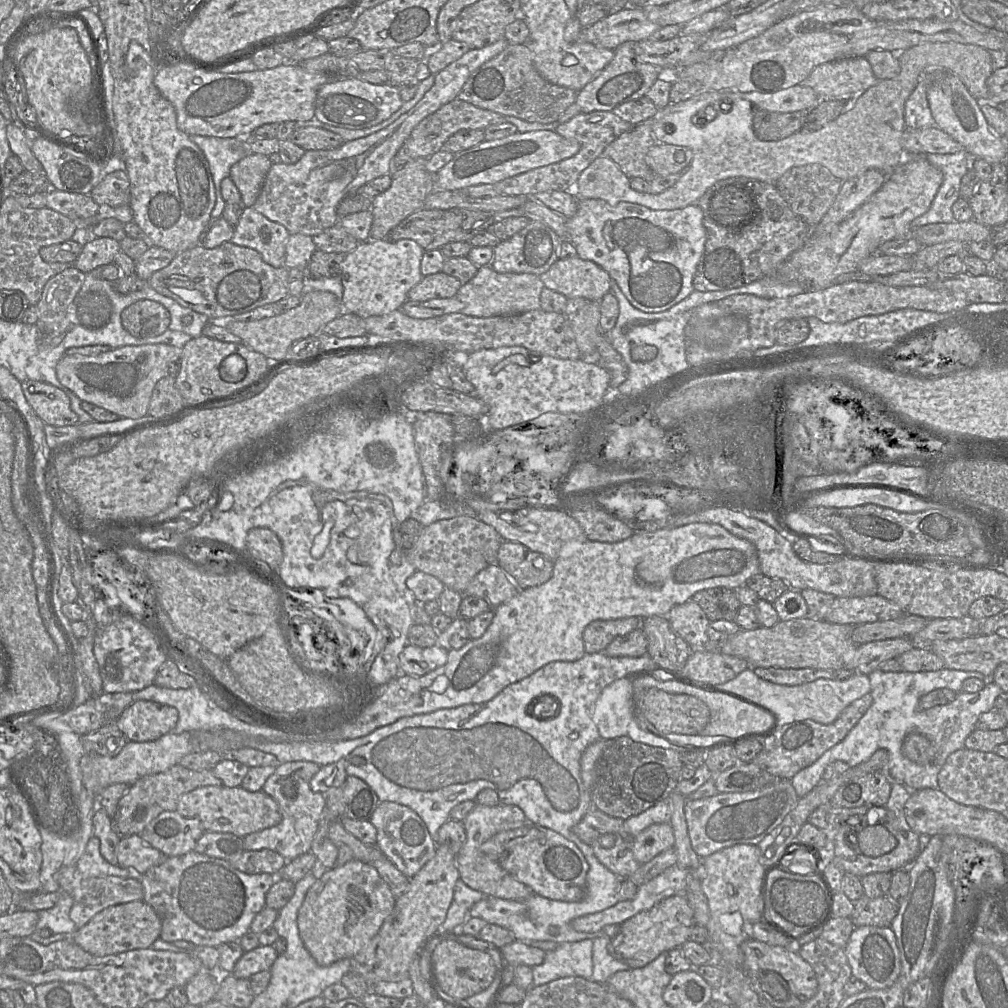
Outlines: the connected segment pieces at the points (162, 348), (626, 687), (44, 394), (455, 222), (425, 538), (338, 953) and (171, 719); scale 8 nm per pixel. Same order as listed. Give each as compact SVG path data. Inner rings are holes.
M159 343L127 345L92 356L64 355L56 365L56 376L82 401L113 412L120 418L141 418L148 415L156 383L168 375L168 364L180 358L181 349Z
M624 677L606 686L596 700L592 719L601 739L626 736L634 719L632 679Z
M33 380L21 382L21 387L29 405L45 424L71 426L79 423L64 390Z
M462 208L452 209L420 209L410 214L395 226L387 235L386 239L398 241L412 239L417 242L424 251L440 249L450 242L469 242L473 237L486 232L488 227L494 224L493 213L487 211L471 211Z
M456 516L425 526L412 547L405 550L407 560L416 570L432 575L461 594L483 569L497 564L503 539L490 525L475 516Z
M352 859L342 866L327 869L308 890L298 912L301 936L320 965L352 958L376 935L395 904L396 897L378 871L368 863Z
M134 701L115 721L131 742L149 742L170 733L179 719L178 710L153 701Z

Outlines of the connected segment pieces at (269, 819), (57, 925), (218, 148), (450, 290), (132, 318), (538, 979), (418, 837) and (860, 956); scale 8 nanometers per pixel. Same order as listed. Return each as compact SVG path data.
M241 786L198 787L179 798L176 811L186 818L199 819L204 832L232 833L241 838L250 833L273 827L282 820L279 805L271 796L263 790L249 792Z
M60 889L59 899L55 906L50 909L39 911L39 920L36 925L36 931L48 928L53 934L73 934L78 929L70 918L70 910L73 903L74 900L72 896Z
M191 135L190 138L202 150L209 163L216 192L216 203L211 212L211 217L212 219L218 219L222 216L224 207L226 205L226 202L223 199L221 193L222 180L226 177L229 177L230 169L236 162L243 159L249 154L255 153L250 153L250 149L247 146L245 138L218 138L201 135Z
M442 271L424 276L410 289L408 300L427 301L434 298L455 297L462 283L455 277Z
M143 299L123 310L121 322L123 327L135 337L154 337L169 329L170 313L161 303Z
M584 939L577 942L559 943L557 948L545 952L542 964L532 967L533 986L541 986L564 977L582 977L591 980L593 939Z
M380 802L369 821L377 830L376 846L406 877L411 879L434 856L436 842L421 817L409 807Z
M855 927L844 947L852 976L862 981L867 989L885 989L894 984L901 972L901 961L896 936L889 927Z

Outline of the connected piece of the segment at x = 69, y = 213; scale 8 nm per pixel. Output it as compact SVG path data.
M50 190L46 194L46 207L61 213L71 220L96 215L100 206L88 194Z

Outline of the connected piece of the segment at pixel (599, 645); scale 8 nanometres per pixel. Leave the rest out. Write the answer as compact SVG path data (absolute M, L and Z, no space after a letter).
M637 617L595 620L583 631L585 652L587 654L603 652L614 638L627 635L639 627L641 619Z

